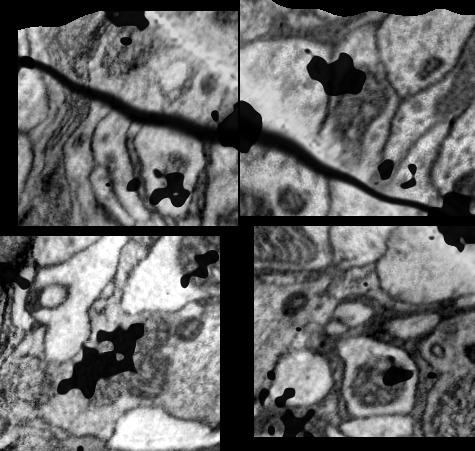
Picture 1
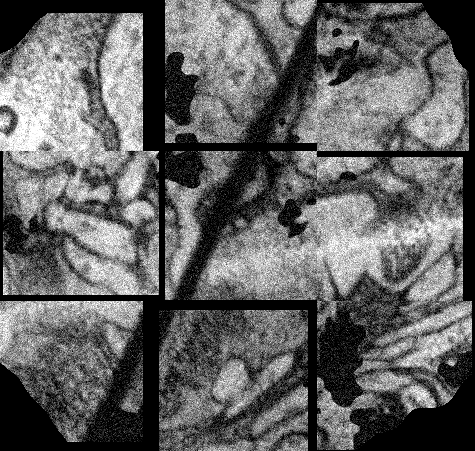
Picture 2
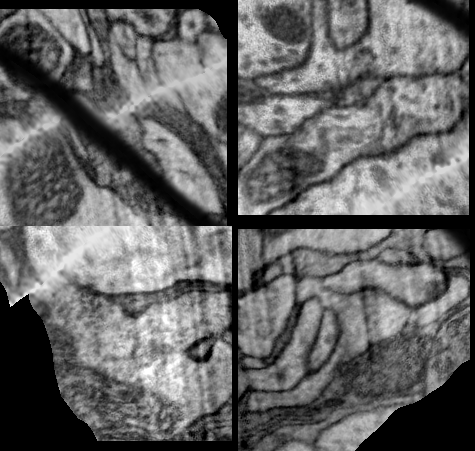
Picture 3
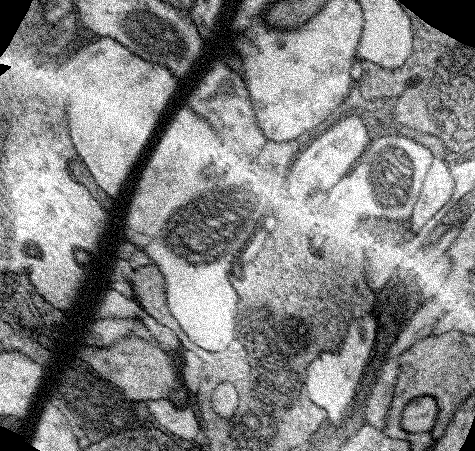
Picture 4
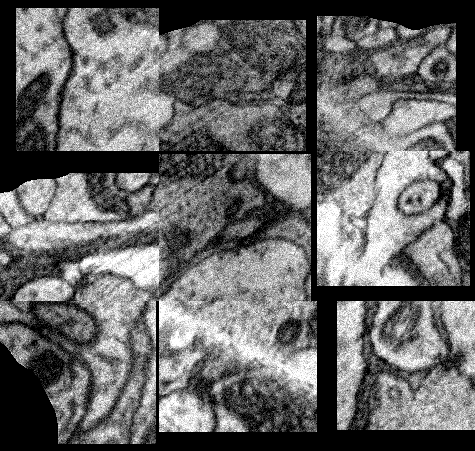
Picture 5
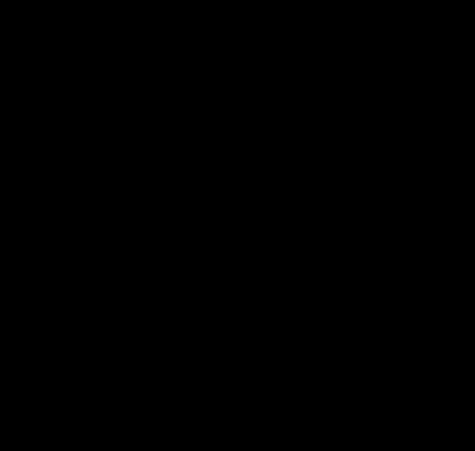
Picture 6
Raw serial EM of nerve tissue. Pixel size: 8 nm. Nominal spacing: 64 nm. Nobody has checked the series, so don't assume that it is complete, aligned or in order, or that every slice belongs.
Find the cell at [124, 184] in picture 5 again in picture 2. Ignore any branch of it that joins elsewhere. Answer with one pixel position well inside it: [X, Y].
[298, 450]

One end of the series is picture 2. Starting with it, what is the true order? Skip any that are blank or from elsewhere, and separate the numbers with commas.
2, 4, 3, 1, 5

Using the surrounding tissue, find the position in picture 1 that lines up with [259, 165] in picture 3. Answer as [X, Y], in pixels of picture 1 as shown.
[379, 84]

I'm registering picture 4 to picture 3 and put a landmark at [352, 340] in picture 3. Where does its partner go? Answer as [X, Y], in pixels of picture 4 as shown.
[102, 359]

